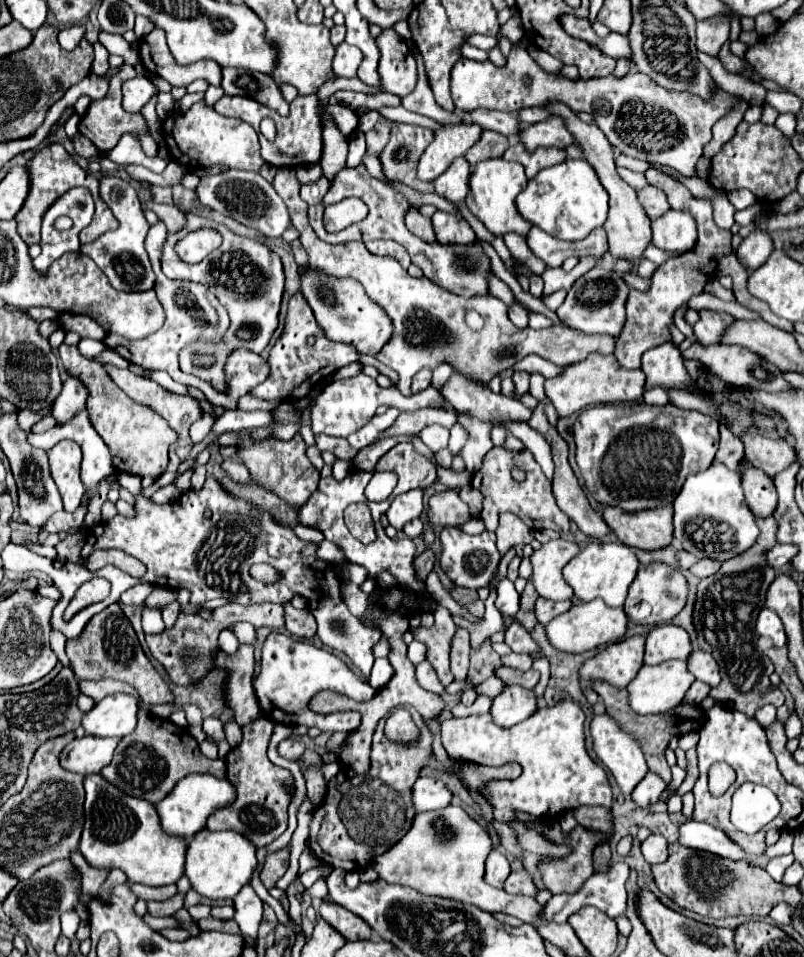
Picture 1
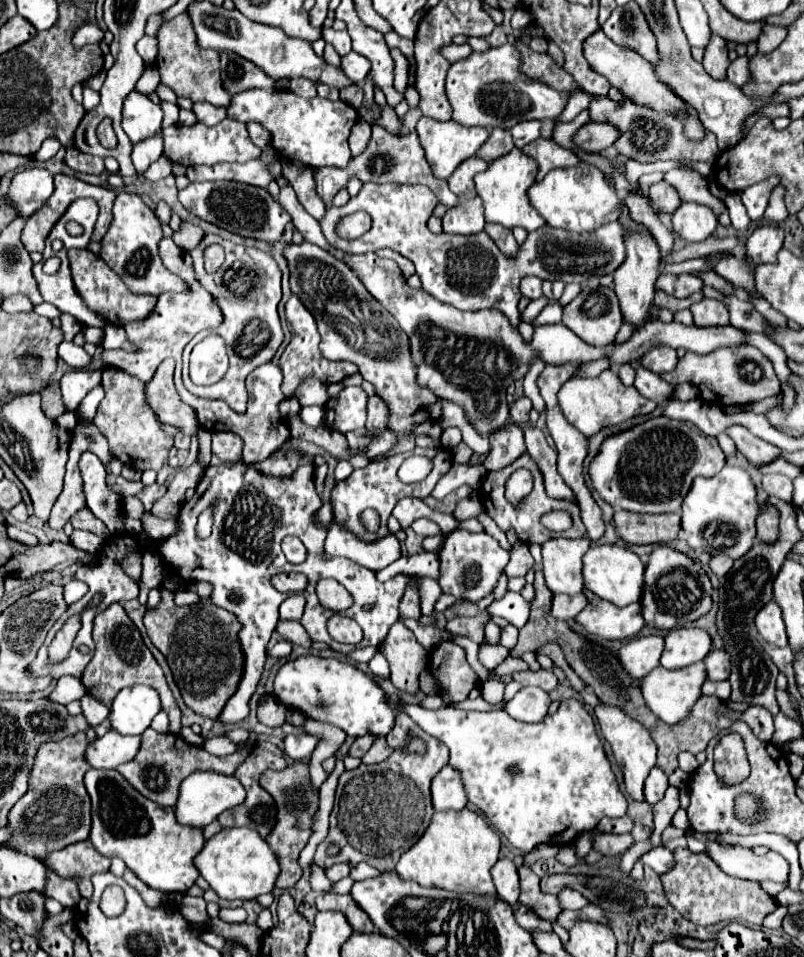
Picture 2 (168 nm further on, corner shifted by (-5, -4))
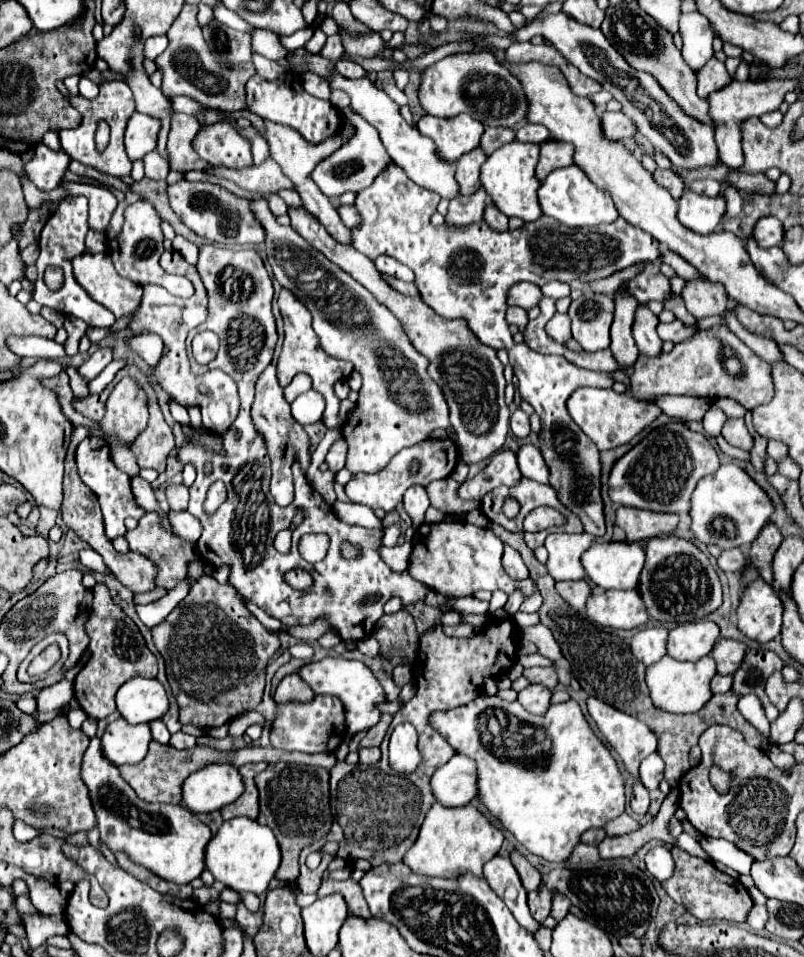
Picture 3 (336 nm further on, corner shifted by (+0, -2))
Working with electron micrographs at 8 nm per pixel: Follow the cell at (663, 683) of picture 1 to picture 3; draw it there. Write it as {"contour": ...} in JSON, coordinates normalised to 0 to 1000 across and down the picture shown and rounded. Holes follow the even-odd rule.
{"contour":[[[828,684],[818,693],[806,697],[803,714],[806,714],[808,728],[816,739],[848,747],[848,745],[866,745],[878,737],[878,732],[883,732],[883,728],[888,726],[883,720],[883,712],[888,705],[891,705],[891,693],[886,684],[878,684],[866,693],[841,691],[833,684]]]}

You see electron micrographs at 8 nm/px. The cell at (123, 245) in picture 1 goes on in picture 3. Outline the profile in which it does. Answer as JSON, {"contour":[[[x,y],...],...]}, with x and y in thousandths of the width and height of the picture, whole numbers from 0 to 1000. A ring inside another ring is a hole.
{"contour":[[[169,210],[169,212],[157,216],[154,227],[157,227],[157,231],[154,231],[152,241],[149,241],[149,248],[144,252],[137,252],[137,266],[139,266],[144,283],[152,289],[157,289],[157,292],[162,292],[172,298],[194,296],[194,298],[204,300],[206,304],[211,304],[219,310],[236,310],[241,306],[239,296],[231,294],[231,289],[206,285],[197,275],[199,266],[204,264],[204,258],[201,258],[204,248],[201,248],[201,239],[199,239],[197,220],[184,210]]]}

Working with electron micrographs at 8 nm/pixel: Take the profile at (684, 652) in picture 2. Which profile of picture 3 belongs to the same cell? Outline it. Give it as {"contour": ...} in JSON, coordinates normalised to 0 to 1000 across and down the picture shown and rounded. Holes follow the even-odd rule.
{"contour":[[[886,649],[851,651],[831,664],[831,684],[843,691],[868,691],[881,684],[896,664],[896,657]]]}

